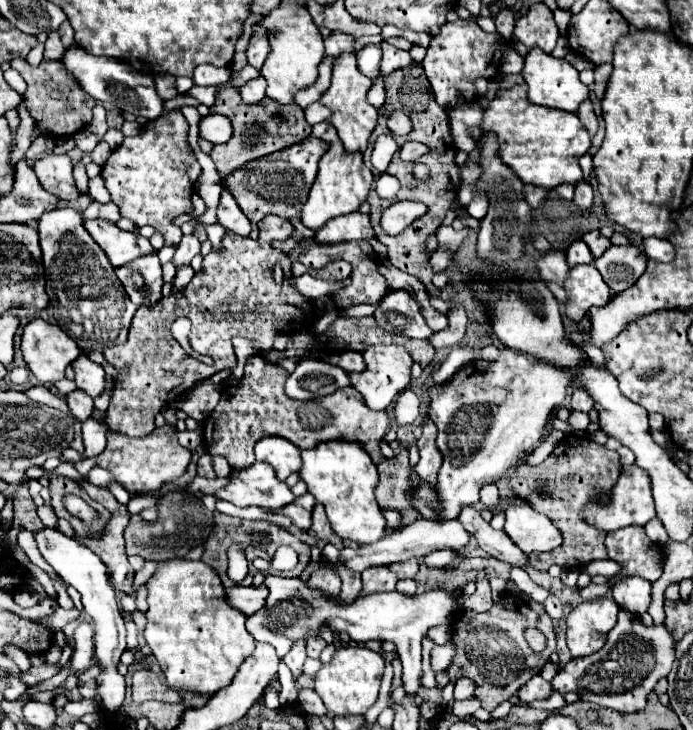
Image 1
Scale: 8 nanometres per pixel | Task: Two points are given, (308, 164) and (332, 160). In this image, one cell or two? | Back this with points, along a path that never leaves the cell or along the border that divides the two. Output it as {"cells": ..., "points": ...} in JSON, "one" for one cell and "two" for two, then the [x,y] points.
{"cells":"two","points":[[311,135],[314,138],[329,142],[328,151],[320,160],[315,182],[312,184],[307,202],[301,211],[302,224],[315,233]]}

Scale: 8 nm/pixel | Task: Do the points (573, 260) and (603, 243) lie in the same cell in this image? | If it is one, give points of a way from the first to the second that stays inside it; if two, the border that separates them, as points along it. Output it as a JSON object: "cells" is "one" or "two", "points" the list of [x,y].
{"cells":"two","points":[[581,239],[581,241],[584,241],[588,245],[588,248],[590,248],[592,256],[595,259]]}

